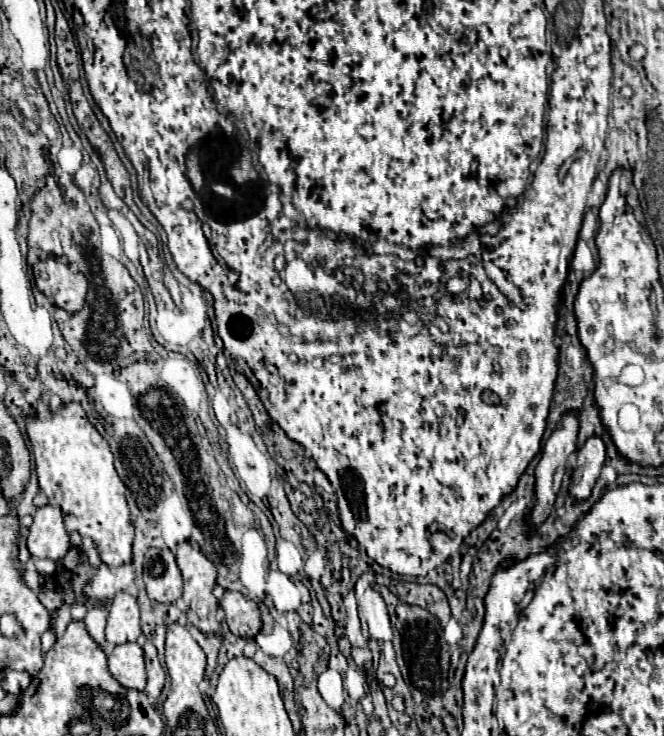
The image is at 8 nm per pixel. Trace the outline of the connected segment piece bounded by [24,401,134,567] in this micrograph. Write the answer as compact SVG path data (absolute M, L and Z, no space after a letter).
M72 401L62 405L60 413L50 417L24 415L24 421L34 451L40 491L48 497L50 505L62 509L66 531L92 537L106 565L118 567L130 563L134 525L124 497L126 485L114 469L108 441L88 421L82 405Z

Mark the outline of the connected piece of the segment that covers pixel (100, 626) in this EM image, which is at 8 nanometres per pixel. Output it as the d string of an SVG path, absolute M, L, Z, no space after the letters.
M94 607L94 609L88 609L86 617L84 617L84 625L86 625L86 631L90 633L90 637L100 645L100 649L104 653L110 653L112 645L106 641L104 637L104 625L106 625L106 617L108 617L108 609L106 607Z

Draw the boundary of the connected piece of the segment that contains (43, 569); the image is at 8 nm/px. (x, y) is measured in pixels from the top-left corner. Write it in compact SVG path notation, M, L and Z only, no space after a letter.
M32 557L32 563L36 567L38 573L44 573L44 575L52 575L54 573L54 567L56 563L50 561L50 559L38 559L38 557Z

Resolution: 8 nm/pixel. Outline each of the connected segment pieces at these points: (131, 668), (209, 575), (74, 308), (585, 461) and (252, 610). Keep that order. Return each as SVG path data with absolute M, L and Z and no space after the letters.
M138 643L116 645L114 651L108 655L108 669L122 687L144 691L146 687L144 653Z
M182 541L176 547L176 561L184 575L184 601L188 605L188 621L198 627L202 633L218 633L220 621L218 621L218 599L212 595L212 589L216 585L216 567L214 563L190 541Z
M56 257L38 261L32 267L36 287L50 297L60 309L68 313L78 313L86 303L88 281L84 273L74 273L66 263Z
M590 437L582 449L576 451L576 467L570 479L570 495L574 501L586 501L604 467L606 447L600 437Z
M226 591L224 597L220 599L220 607L224 609L226 623L234 635L254 637L260 631L260 627L262 627L260 609L258 609L256 601L252 601L250 597L246 597L242 593Z

